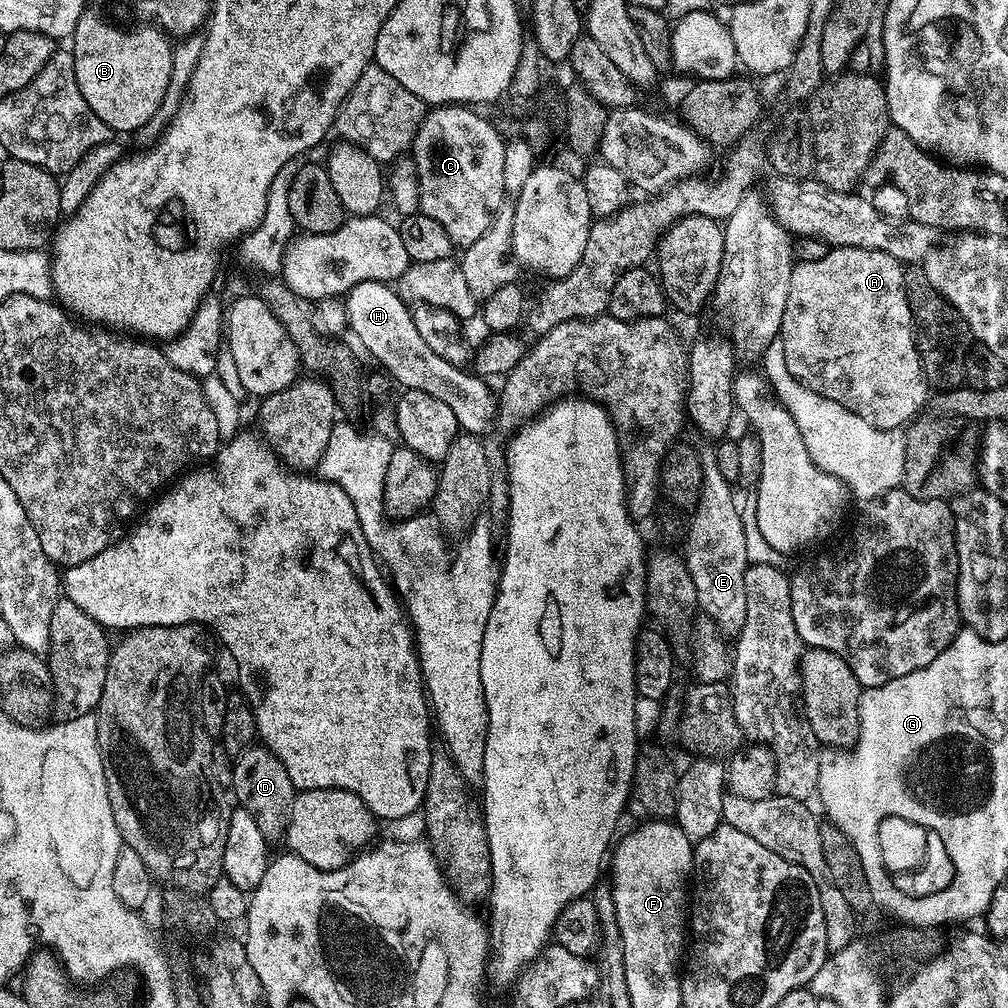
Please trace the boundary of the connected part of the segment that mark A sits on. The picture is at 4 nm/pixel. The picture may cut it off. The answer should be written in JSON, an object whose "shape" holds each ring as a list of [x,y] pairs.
{"shape":[[[829,247],[828,253],[818,262],[793,263],[790,274],[790,294],[786,294],[786,310],[782,313],[782,326],[779,337],[782,342],[782,350],[786,350],[786,366],[794,378],[798,378],[810,390],[846,406],[858,418],[866,418],[870,426],[879,428],[904,428],[909,422],[921,415],[924,403],[927,402],[930,385],[924,379],[924,367],[920,362],[920,355],[916,350],[916,330],[912,327],[912,315],[904,289],[904,268],[899,260],[890,258],[890,254],[882,254],[878,250],[866,250],[865,248],[837,248]]]}

